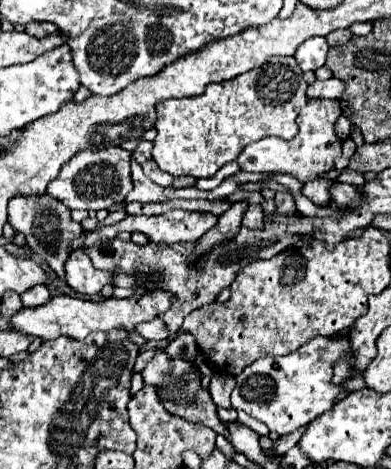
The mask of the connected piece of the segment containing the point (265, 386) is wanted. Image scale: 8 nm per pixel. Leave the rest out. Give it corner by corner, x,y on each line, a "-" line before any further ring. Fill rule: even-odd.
345,336
339,340
313,338
311,342
299,346
287,356
261,358
237,376
237,386
231,394
231,404
235,410
243,410
249,416
257,418
279,436
291,434
299,426
305,426
323,412
331,410
339,392
357,392
365,388
365,380
361,374
357,374
357,378
349,378
345,386
331,384
333,362
337,358
349,358
345,350
349,350
349,342
345,342

